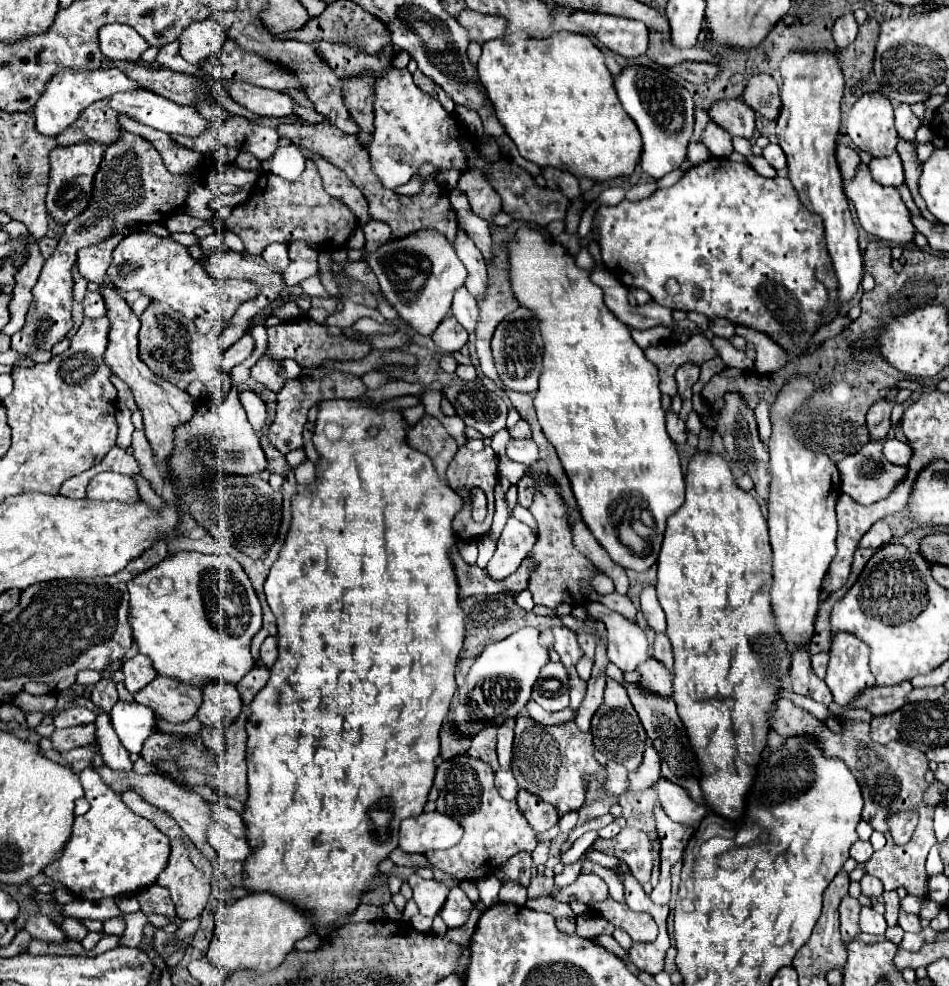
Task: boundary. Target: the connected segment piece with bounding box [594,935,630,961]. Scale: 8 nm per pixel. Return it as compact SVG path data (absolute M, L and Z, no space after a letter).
M600 935L600 937L596 937L594 941L596 941L596 943L600 943L604 949L608 949L610 953L614 953L616 957L620 957L622 961L630 961L628 951L626 951L626 949L622 949L622 947L614 941L614 937L612 937L612 935Z

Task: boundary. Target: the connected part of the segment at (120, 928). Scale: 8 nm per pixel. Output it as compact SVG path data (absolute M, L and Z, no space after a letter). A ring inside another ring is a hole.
M114 917L114 919L104 921L104 933L122 935L122 933L124 933L124 919L122 919L122 917Z

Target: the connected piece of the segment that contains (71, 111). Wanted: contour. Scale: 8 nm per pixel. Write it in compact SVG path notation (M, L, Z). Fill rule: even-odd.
M112 67L62 69L62 73L56 73L54 77L50 77L50 81L46 83L46 89L42 91L42 97L38 99L38 103L34 107L36 129L38 129L38 133L42 133L46 137L54 137L68 125L72 125L76 121L76 117L94 101L108 99L116 91L132 91L138 87L140 85L136 85L132 79L128 79L120 69L112 69Z

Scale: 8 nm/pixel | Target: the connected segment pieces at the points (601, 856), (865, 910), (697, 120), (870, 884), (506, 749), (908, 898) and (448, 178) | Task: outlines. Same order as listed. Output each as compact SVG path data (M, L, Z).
M594 851L594 853L590 853L590 857L588 857L588 859L590 859L590 861L594 861L594 863L598 863L598 865L602 865L602 867L614 869L614 873L618 873L618 875L624 875L622 871L618 871L618 869L616 869L616 865L618 865L618 859L616 859L616 857L610 857L610 855L602 853L602 851Z
M862 907L860 929L862 929L862 933L870 933L870 935L884 935L886 919L884 919L884 915L876 913L872 907Z
M696 109L696 113L694 113L694 127L696 127L696 131L694 131L694 141L700 141L700 133L702 133L702 129L706 127L708 121L710 121L708 113L702 111L702 109Z
M864 875L860 879L860 885L862 885L862 895L866 897L880 897L884 893L882 889L882 881L878 881L878 877L868 877Z
M498 727L498 745L496 745L496 751L498 751L498 761L500 761L500 767L510 771L510 761L512 761L512 739L514 739L514 731L508 729L508 727Z
M906 895L904 898L900 900L900 908L908 913L915 912L915 914L919 914L920 912L920 899L918 897L914 897L912 895Z
M454 169L447 171L436 171L436 173L434 173L434 179L440 183L445 183L449 189L456 186L459 177L460 173Z

